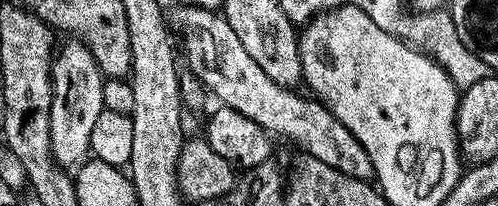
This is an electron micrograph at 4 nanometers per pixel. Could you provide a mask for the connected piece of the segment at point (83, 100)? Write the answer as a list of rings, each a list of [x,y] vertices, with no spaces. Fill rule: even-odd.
[[[69,39],[69,44],[59,45],[52,66],[52,105],[50,106],[50,150],[52,158],[61,168],[68,170],[79,165],[89,155],[92,147],[92,130],[98,122],[101,112],[105,111],[102,102],[102,90],[105,77],[100,74],[100,67],[94,62],[92,51],[79,40]]]

